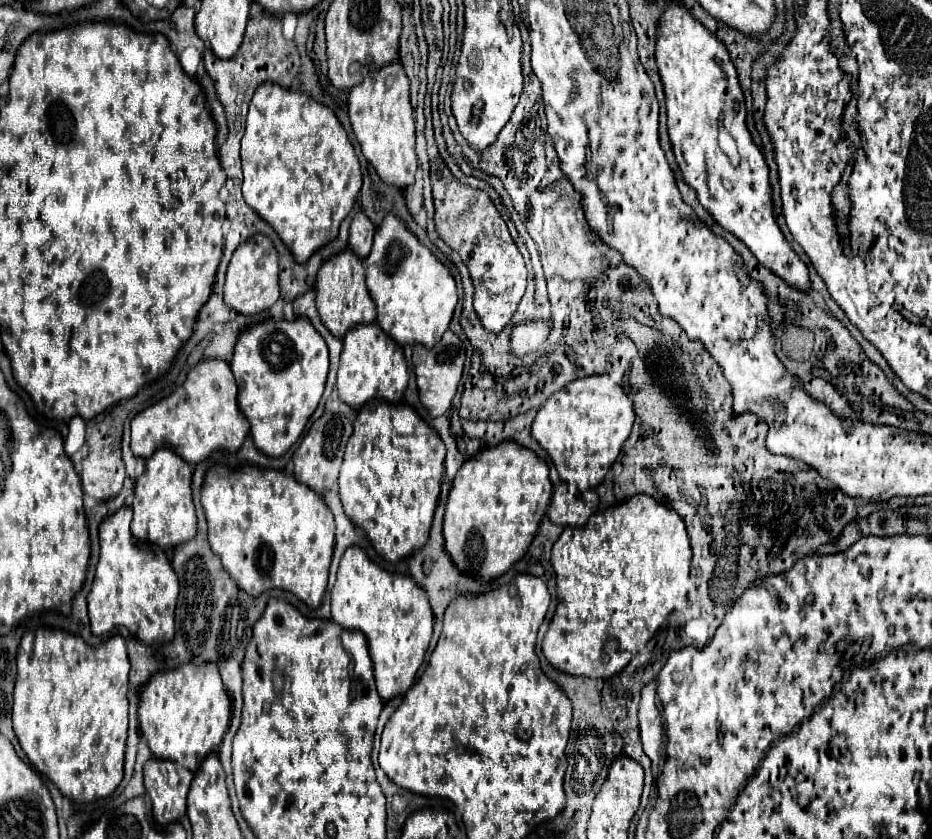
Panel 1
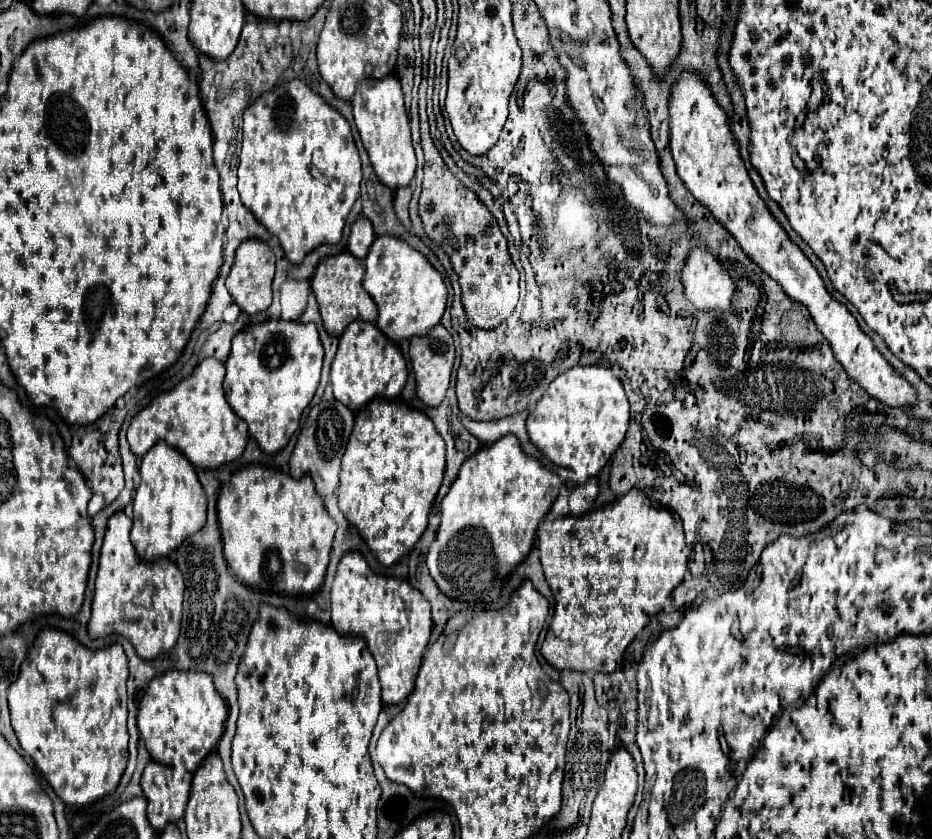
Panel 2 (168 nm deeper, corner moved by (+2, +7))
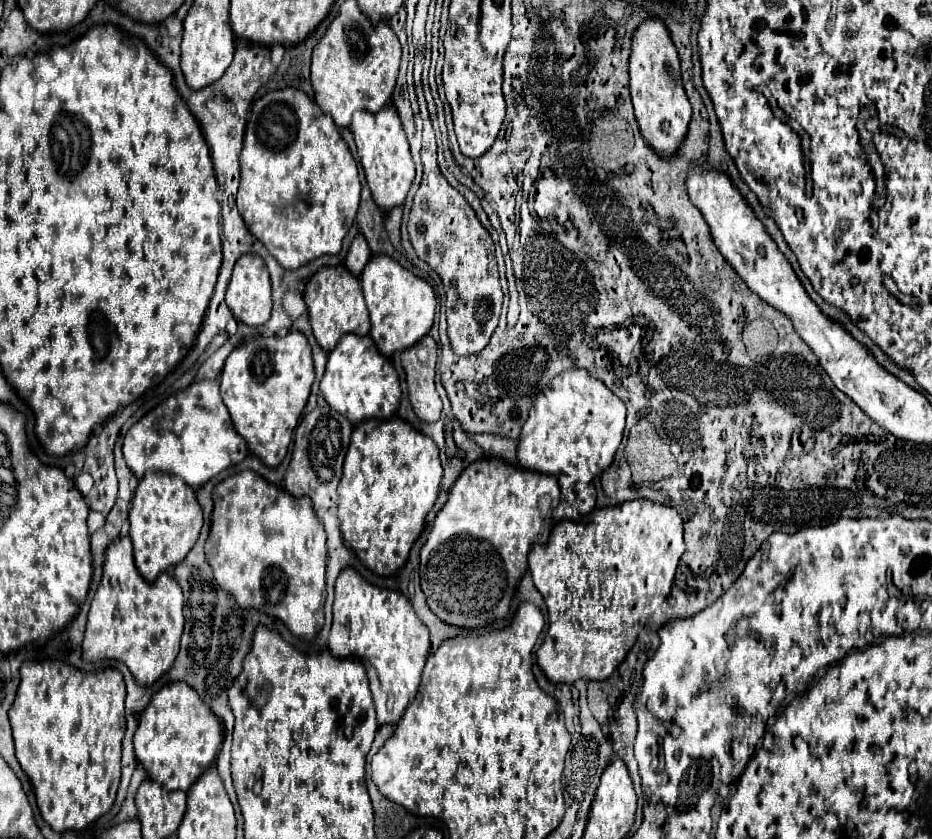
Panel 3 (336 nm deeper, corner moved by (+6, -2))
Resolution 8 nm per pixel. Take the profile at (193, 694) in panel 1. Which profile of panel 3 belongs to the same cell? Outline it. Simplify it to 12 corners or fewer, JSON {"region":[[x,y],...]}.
{"region":[[183,681],[151,697],[135,755],[187,791],[215,761],[221,721]]}

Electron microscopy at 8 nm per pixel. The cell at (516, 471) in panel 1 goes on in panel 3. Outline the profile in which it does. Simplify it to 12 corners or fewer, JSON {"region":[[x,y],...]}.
{"region":[[467,465],[421,549],[445,623],[509,613],[559,483]]}

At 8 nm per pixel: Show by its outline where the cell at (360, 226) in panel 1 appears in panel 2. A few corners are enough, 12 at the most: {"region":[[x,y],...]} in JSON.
{"region":[[361,216],[351,226],[347,250],[365,258],[375,240],[371,222]]}

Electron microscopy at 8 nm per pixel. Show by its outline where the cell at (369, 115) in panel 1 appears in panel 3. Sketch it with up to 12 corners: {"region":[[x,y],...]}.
{"region":[[397,109],[355,113],[375,203],[405,203],[415,165]]}

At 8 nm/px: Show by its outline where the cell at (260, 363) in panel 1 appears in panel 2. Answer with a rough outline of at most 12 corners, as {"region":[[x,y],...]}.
{"region":[[313,322],[241,330],[223,388],[263,452],[317,390]]}

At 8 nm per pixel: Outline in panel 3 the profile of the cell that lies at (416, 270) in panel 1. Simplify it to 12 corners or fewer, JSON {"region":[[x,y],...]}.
{"region":[[387,255],[361,287],[385,357],[431,331],[433,287]]}

